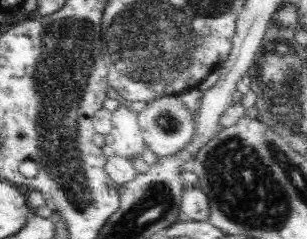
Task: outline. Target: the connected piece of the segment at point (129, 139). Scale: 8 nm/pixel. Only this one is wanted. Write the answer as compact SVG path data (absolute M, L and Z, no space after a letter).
M121 104L112 112L113 148L115 154L129 160L141 155L145 149L144 136L139 128L138 116L127 104Z

